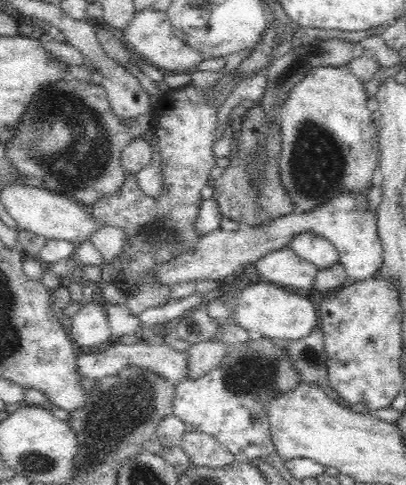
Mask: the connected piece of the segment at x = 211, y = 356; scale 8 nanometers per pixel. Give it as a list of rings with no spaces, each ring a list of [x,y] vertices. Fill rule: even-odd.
[[[216,339],[191,346],[188,349],[189,373],[186,378],[199,379],[209,374],[214,368],[219,367],[230,351],[231,349]]]

